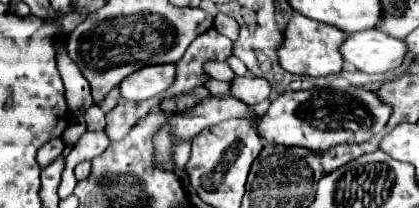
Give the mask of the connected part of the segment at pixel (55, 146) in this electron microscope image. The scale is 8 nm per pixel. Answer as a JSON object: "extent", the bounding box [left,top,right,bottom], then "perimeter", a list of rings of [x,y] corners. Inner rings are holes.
{"extent":[36,138,64,166],"perimeter":[[[50,138],[50,140],[48,140],[46,144],[42,144],[42,148],[38,150],[36,160],[38,160],[40,166],[46,166],[46,164],[50,164],[56,156],[60,156],[62,150],[64,150],[62,138]]]}

